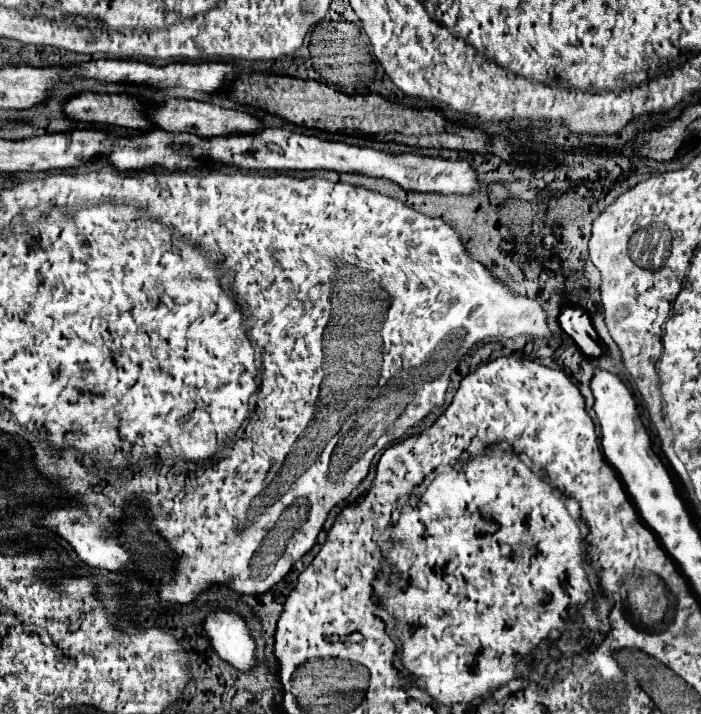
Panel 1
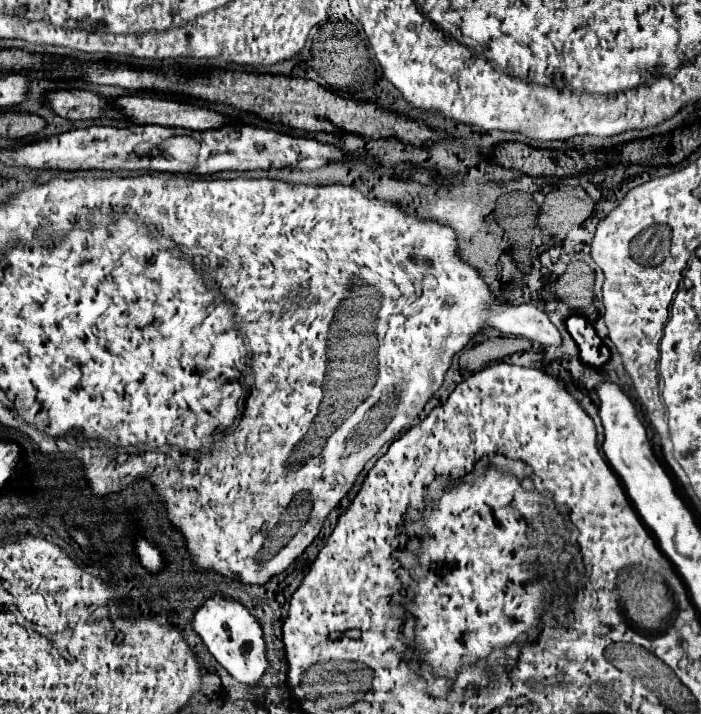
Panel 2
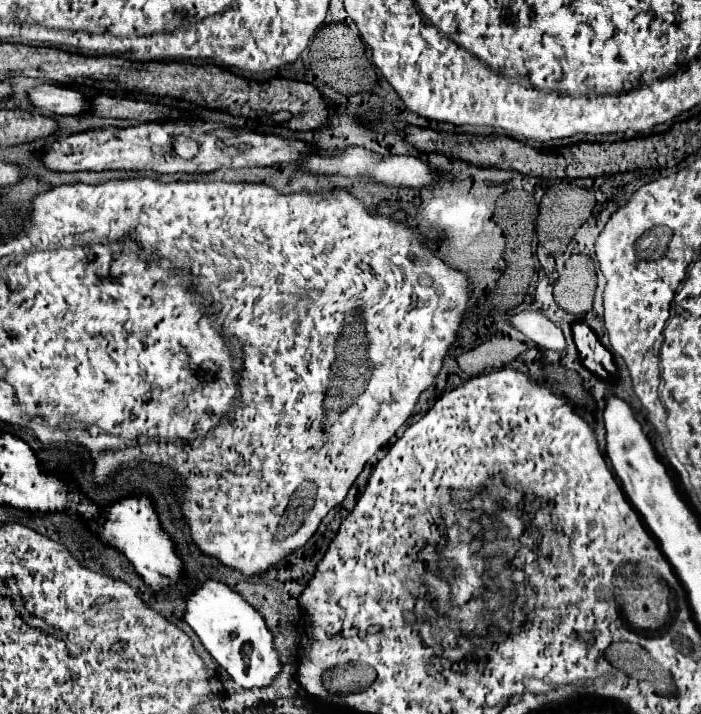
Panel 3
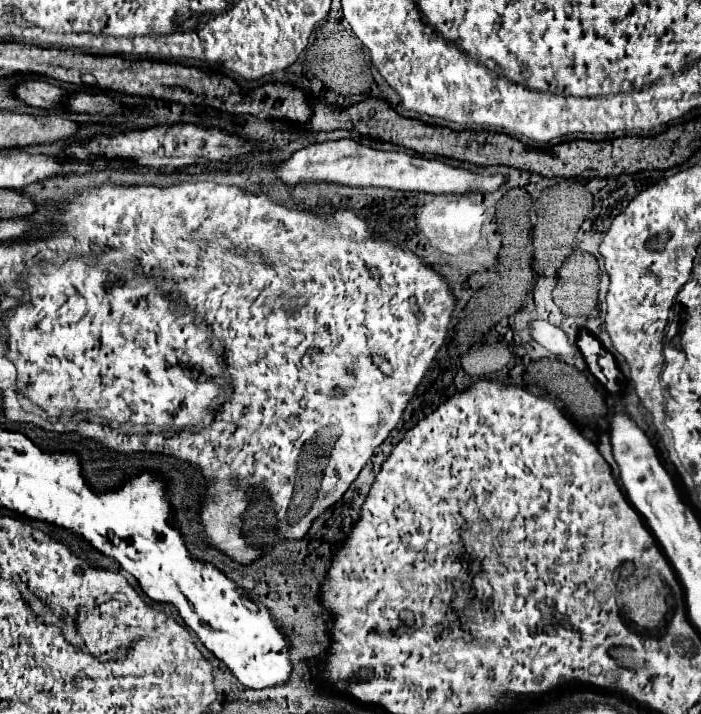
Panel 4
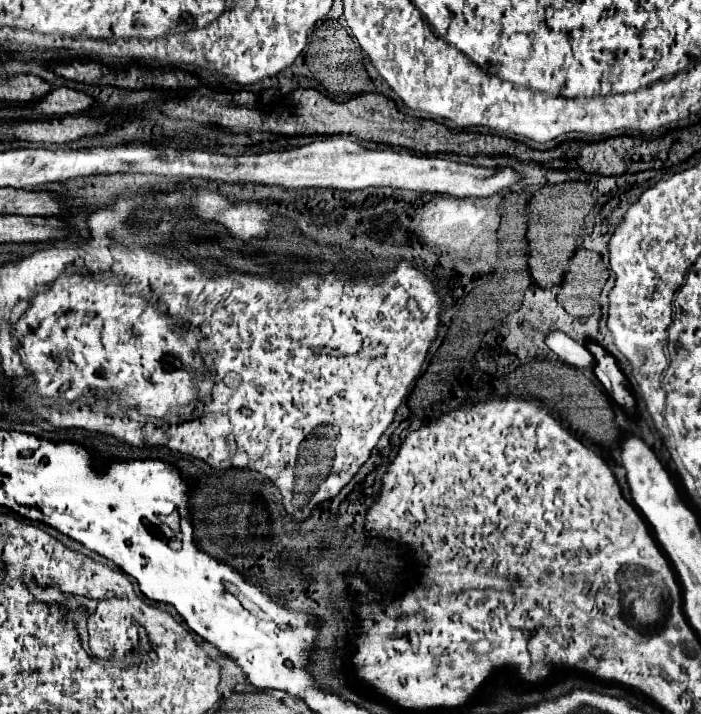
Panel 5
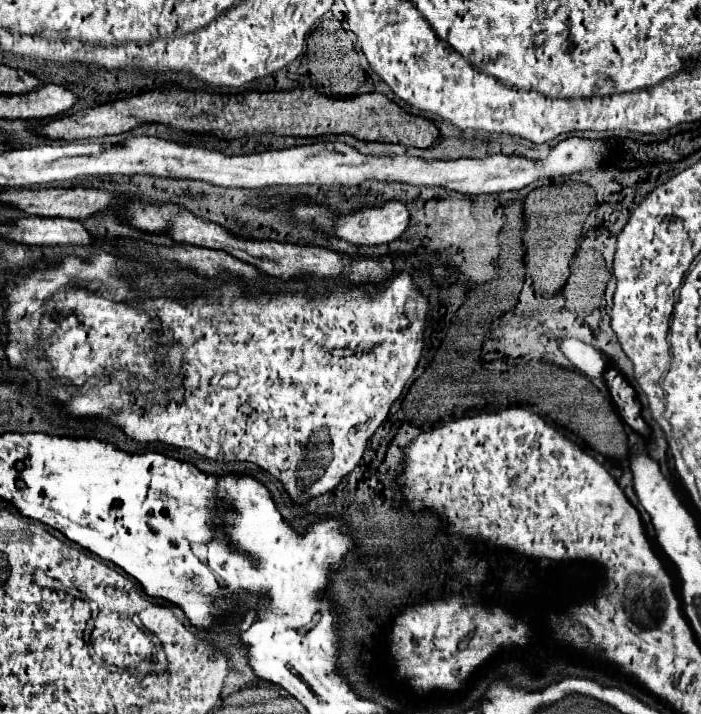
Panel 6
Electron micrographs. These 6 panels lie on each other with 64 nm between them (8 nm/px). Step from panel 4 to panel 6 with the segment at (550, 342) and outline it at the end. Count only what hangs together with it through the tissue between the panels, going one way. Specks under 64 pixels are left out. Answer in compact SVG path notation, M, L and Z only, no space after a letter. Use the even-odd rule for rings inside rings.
M560 338L558 348L582 374L586 374L588 378L602 378L606 360L602 358L602 354L596 348L576 338Z

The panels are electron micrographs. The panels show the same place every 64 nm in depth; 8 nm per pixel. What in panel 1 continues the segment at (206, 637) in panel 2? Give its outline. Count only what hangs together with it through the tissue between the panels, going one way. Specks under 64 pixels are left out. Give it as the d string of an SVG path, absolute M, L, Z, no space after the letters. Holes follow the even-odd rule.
M214 612L204 622L204 632L210 638L216 654L236 670L254 668L254 638L240 616L232 612Z

